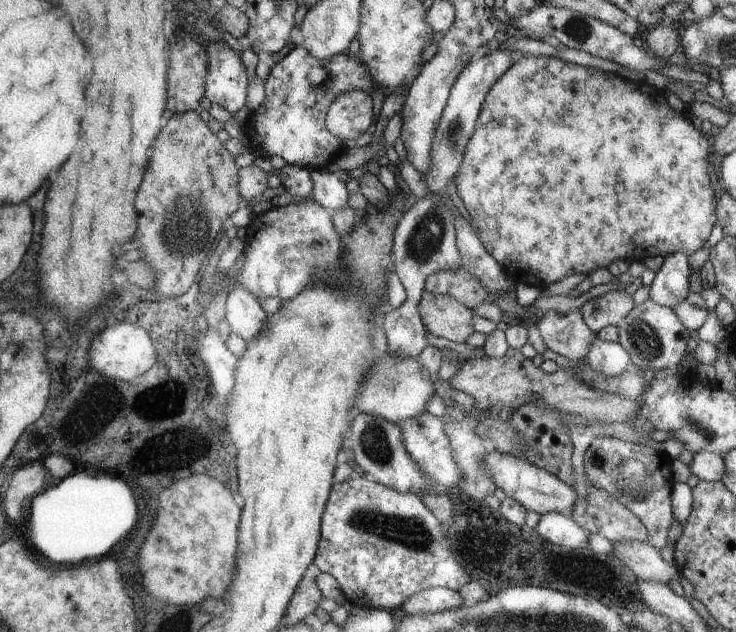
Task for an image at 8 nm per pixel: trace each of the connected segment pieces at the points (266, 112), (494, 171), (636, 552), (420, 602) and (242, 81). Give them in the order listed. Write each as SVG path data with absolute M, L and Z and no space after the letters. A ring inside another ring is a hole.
M296 46L288 55L280 62L274 64L270 68L270 76L264 80L265 99L260 104L260 111L253 111L251 117L244 126L249 137L251 148L266 157L280 156L284 158L287 164L298 164L306 168L316 169L327 167L333 160L337 151L348 147L367 146L372 142L374 132L376 131L376 123L379 121L380 108L382 108L382 94L378 92L378 84L370 78L364 62L360 60L359 54L349 54L349 50L342 54L336 54L330 60L319 60L306 47ZM346 90L363 90L369 92L372 96L374 120L370 128L357 139L342 140L335 138L327 129L326 108L331 106L332 92L346 92Z
M523 56L495 82L479 114L475 133L468 141L464 160L454 182L456 192L468 211L470 224L475 228L485 249L502 266L506 275L515 284L521 283L542 288L574 276L591 275L595 270L612 265L614 260L644 262L648 258L667 257L676 252L694 254L708 240L716 224L716 196L710 186L708 156L710 142L700 134L688 120L688 112L676 112L666 101L666 92L649 85L646 80L631 81L618 78L590 67L564 62L561 58L545 56Z
M612 542L612 546L611 555L622 561L640 580L654 580L666 586L678 580L677 565L668 564L661 557L662 550L649 542Z
M435 587L408 598L404 604L398 606L398 609L407 614L436 614L464 605L464 598L455 590Z
M214 40L207 44L206 50L206 96L211 104L218 104L234 115L246 104L246 92L250 85L240 53L225 41Z

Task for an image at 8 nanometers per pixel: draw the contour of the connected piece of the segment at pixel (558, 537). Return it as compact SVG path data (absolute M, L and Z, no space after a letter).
M558 512L542 514L536 532L552 544L560 544L566 548L588 547L591 532L581 528L572 518L566 518Z

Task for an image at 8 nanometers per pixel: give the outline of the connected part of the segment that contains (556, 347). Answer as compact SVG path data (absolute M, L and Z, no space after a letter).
M550 309L541 319L534 319L547 348L568 360L585 359L597 336L586 326L579 309L568 313Z

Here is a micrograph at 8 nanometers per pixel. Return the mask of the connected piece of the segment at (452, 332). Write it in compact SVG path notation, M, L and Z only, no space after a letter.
M424 290L417 307L427 332L440 336L440 338L466 343L468 337L475 331L473 325L474 311L464 306L464 303L459 300L452 298L451 295L433 295L432 292Z

